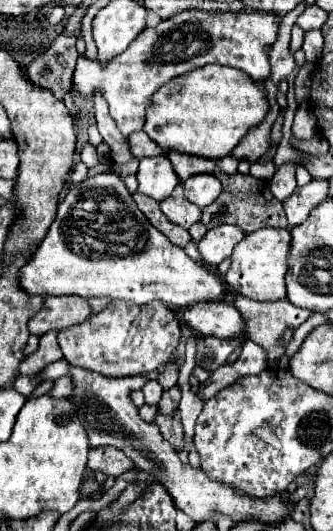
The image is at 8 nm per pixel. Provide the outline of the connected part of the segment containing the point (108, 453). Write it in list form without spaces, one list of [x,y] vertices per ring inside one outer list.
[[[99,446],[89,450],[89,470],[103,472],[107,476],[121,476],[131,470],[135,464],[115,446]]]

